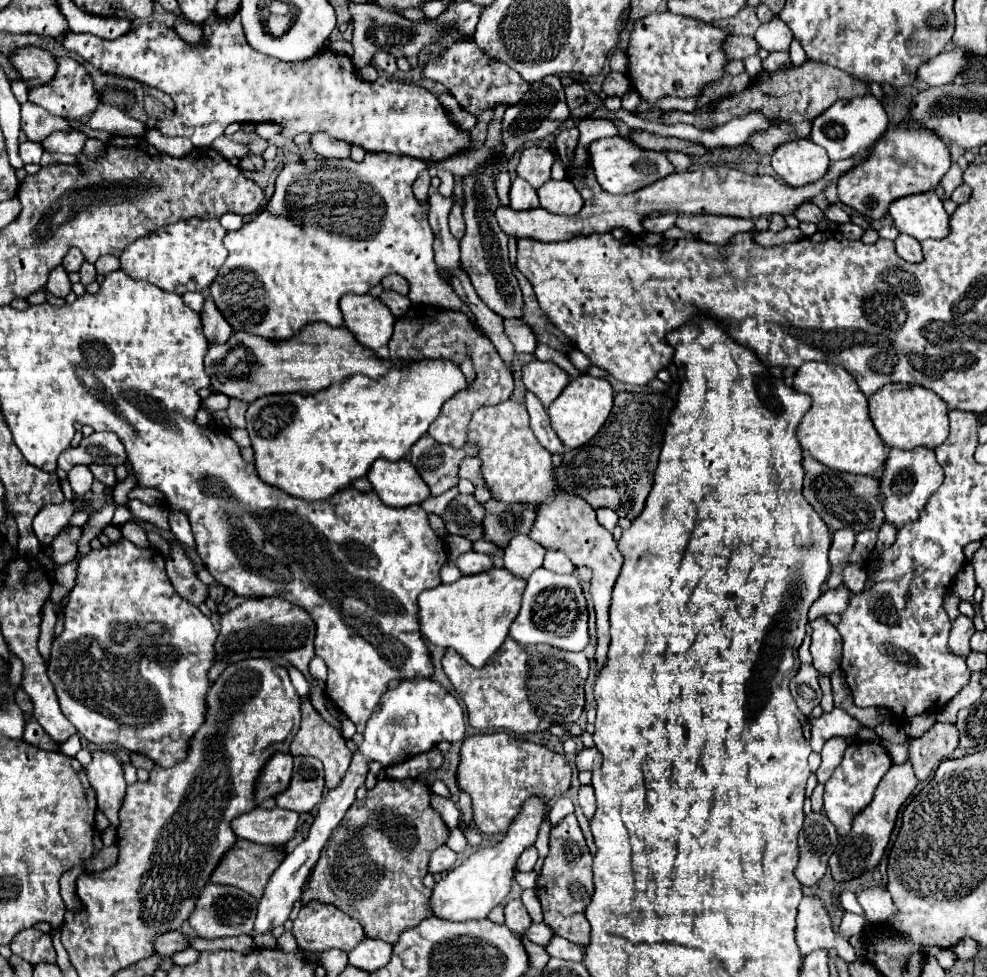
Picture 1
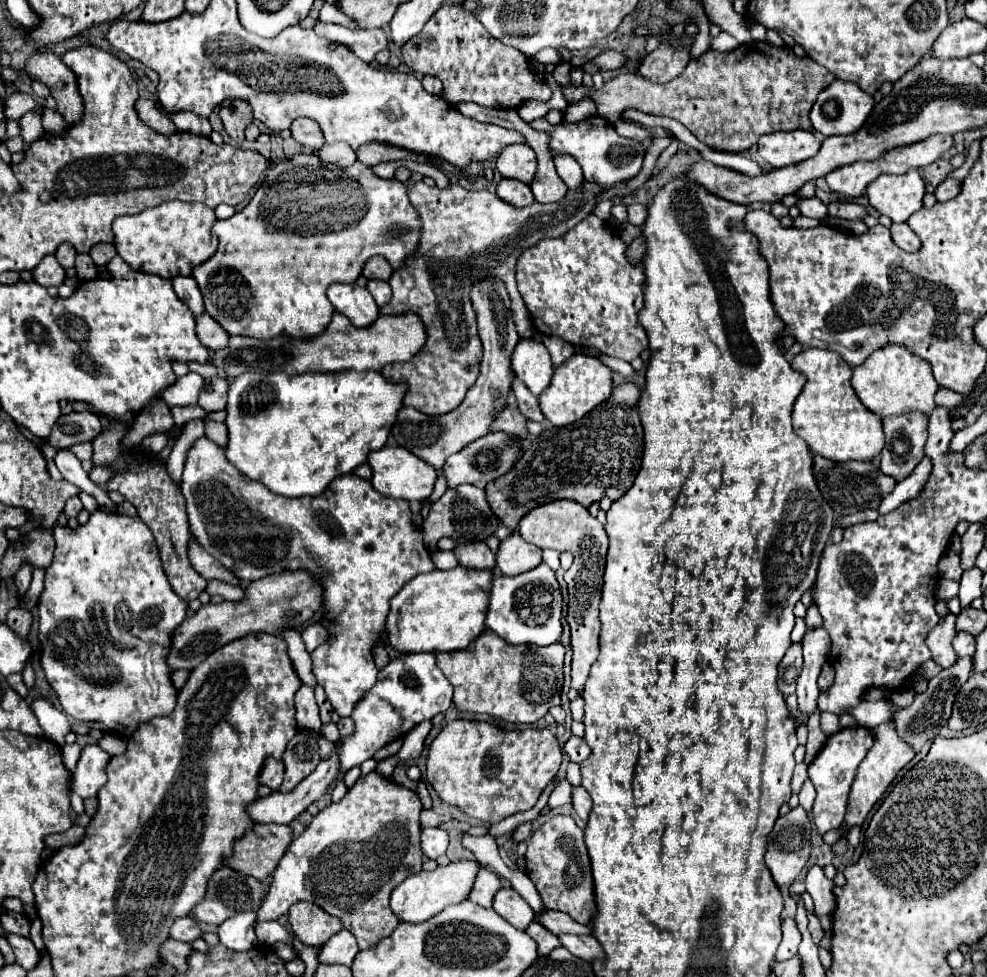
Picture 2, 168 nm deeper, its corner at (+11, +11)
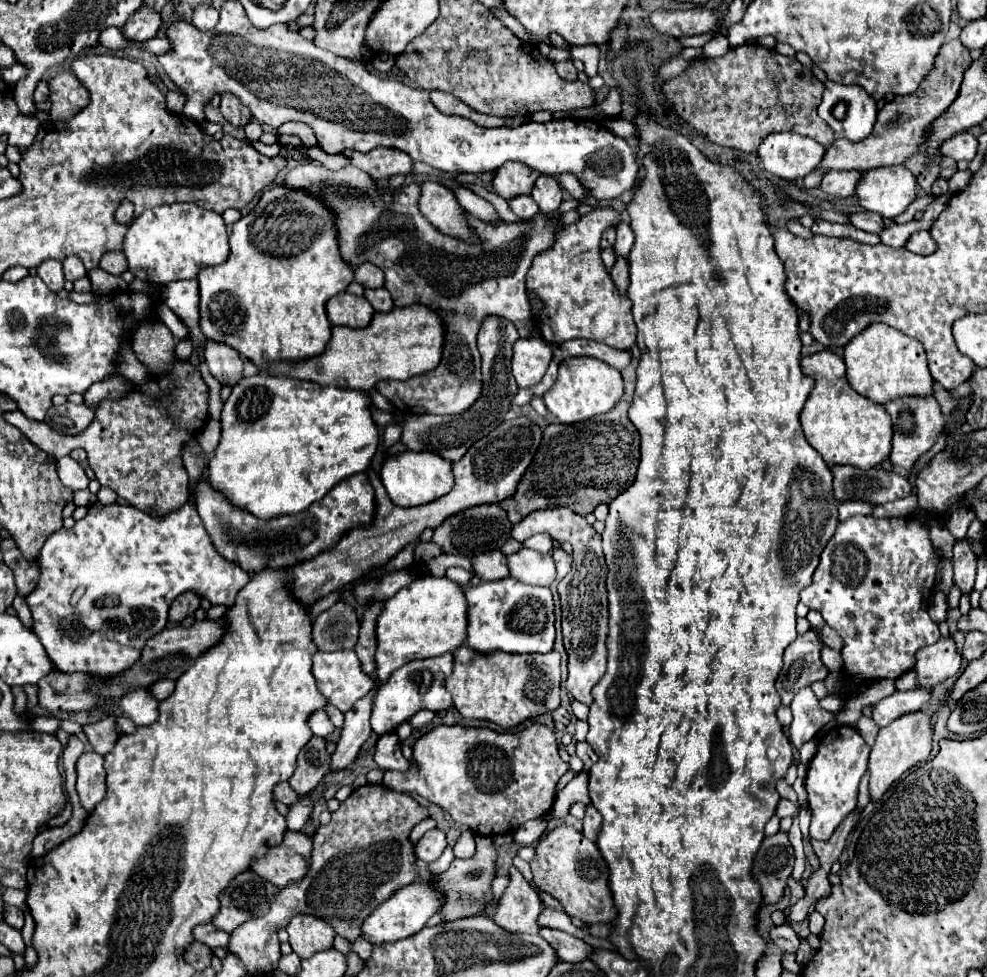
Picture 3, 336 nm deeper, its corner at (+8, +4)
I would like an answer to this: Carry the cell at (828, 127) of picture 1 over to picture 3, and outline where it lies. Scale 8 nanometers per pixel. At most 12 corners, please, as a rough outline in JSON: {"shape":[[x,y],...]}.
{"shape":[[827,80],[817,112],[837,138],[859,142],[877,104]]}

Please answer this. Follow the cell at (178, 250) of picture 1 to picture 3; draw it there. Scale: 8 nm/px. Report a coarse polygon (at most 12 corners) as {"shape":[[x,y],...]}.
{"shape":[[175,202],[133,216],[129,272],[149,284],[227,260],[221,214]]}

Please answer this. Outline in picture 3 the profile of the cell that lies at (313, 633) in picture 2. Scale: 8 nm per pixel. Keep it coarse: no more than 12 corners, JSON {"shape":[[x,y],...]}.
{"shape":[[337,602],[317,616],[319,652],[357,644],[357,612]]}

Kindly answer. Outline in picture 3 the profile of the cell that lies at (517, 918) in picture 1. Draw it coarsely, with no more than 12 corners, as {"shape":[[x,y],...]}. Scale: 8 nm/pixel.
{"shape":[[511,866],[495,924],[537,934],[541,900]]}

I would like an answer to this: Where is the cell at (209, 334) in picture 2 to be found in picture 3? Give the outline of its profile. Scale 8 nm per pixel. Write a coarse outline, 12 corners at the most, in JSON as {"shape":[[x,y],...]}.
{"shape":[[209,340],[203,356],[221,384],[243,378],[243,358]]}

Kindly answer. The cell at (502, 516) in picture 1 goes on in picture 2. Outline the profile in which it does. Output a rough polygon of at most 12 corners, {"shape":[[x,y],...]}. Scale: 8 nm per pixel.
{"shape":[[640,389],[546,427],[486,487],[516,529],[534,507],[622,497],[642,461]]}

